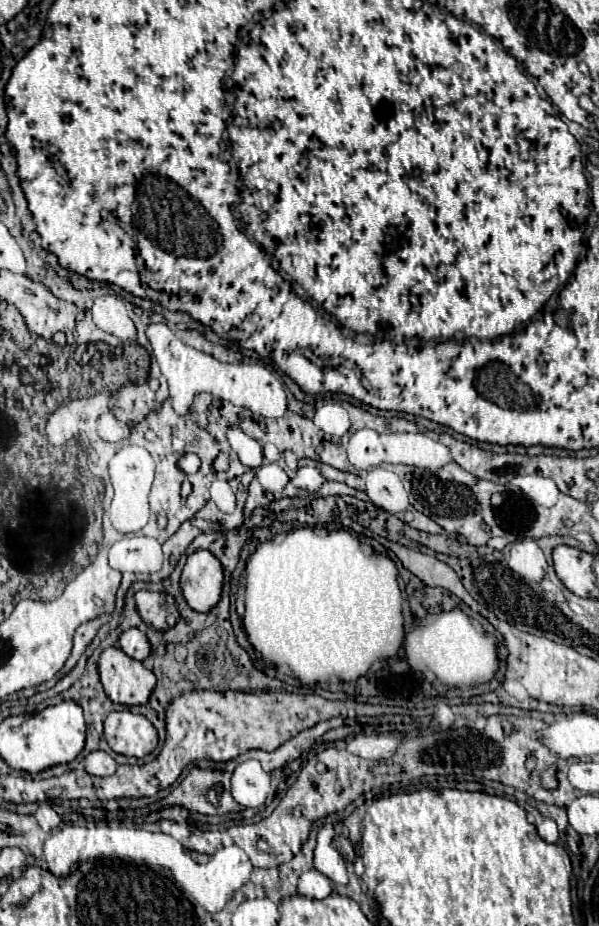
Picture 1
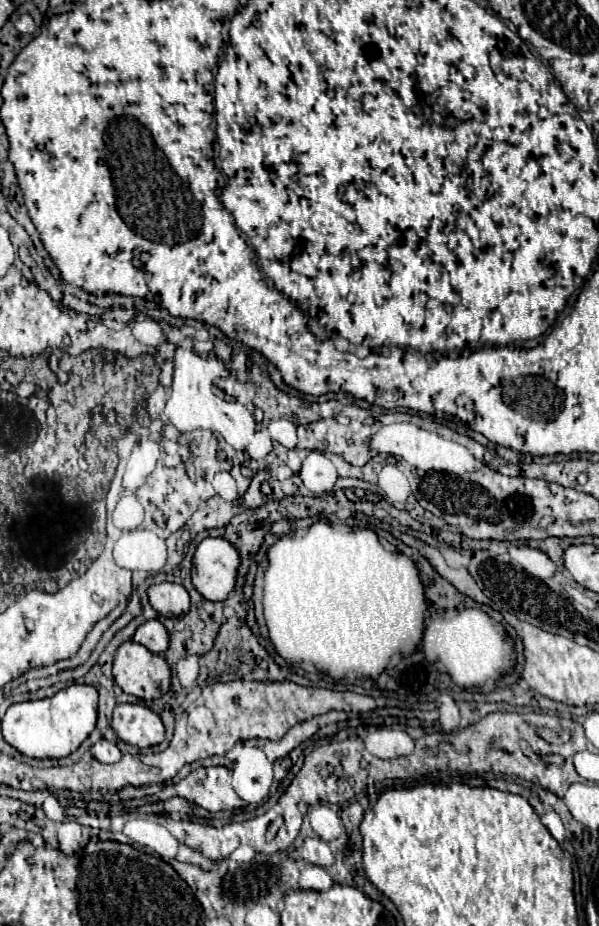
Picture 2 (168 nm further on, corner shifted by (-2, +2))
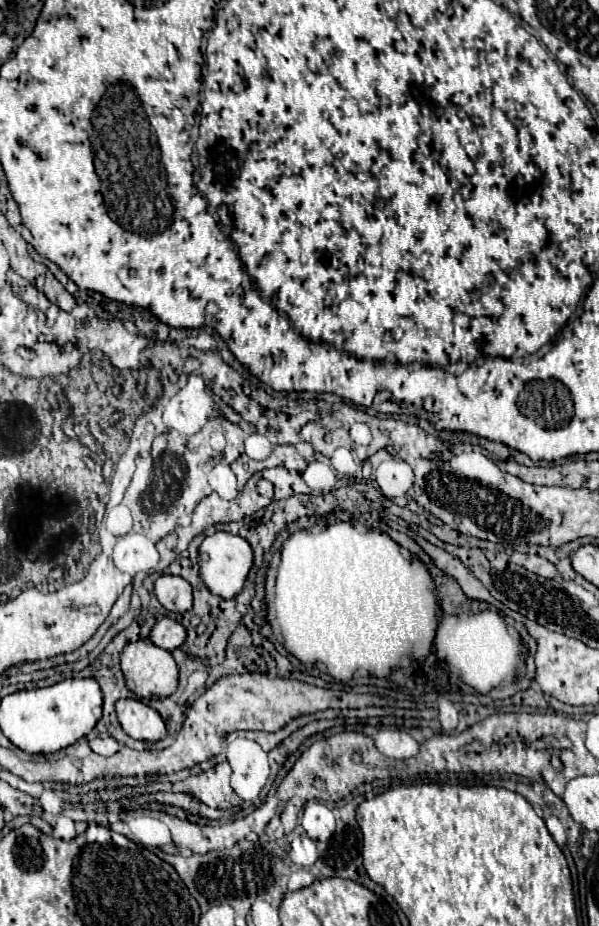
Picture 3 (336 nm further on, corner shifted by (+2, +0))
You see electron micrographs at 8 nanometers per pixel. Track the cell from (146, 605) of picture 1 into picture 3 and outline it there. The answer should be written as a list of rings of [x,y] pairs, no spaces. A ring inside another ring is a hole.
[[[160,575],[154,583],[154,595],[160,605],[172,613],[186,613],[192,609],[192,587],[182,577]]]

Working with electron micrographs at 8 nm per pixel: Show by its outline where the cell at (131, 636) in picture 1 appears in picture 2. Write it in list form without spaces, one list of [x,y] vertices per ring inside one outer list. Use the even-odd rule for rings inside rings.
[[[152,619],[152,621],[146,621],[144,625],[140,625],[140,629],[136,631],[132,641],[142,643],[144,647],[152,649],[152,653],[164,653],[168,649],[170,637],[168,637],[166,627],[158,619]]]

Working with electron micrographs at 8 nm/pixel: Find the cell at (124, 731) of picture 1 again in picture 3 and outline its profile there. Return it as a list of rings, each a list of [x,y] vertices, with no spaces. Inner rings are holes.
[[[120,699],[116,703],[116,715],[124,733],[132,739],[160,741],[166,735],[166,727],[158,711],[136,699]]]

